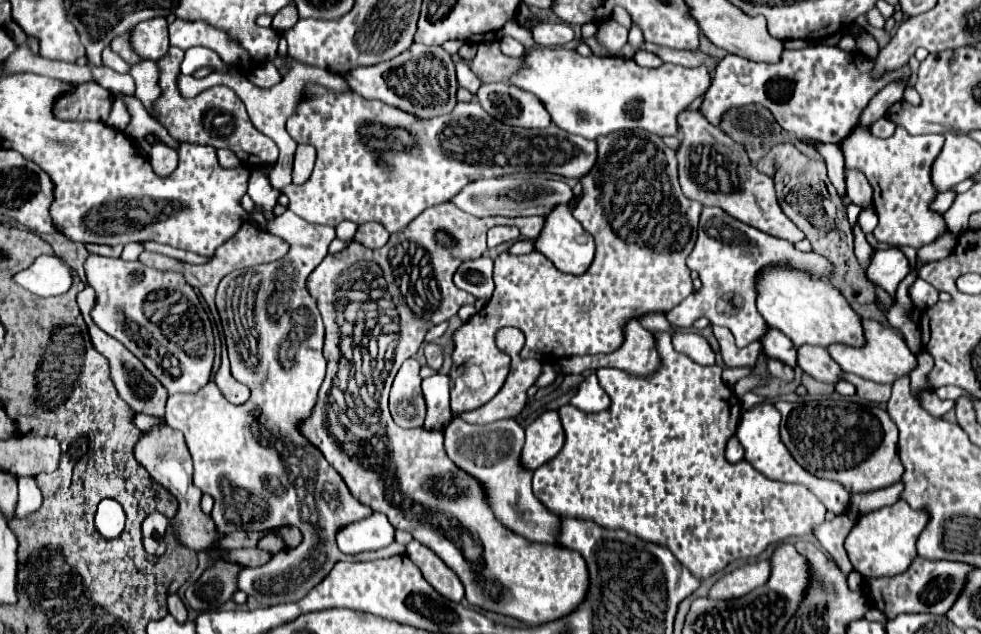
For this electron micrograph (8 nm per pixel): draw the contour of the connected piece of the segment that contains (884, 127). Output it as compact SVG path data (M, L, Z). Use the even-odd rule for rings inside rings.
M883 117L881 121L875 121L875 123L871 125L871 133L877 135L877 137L891 137L893 131L895 131L895 127L891 125L891 121L889 121L887 117Z

